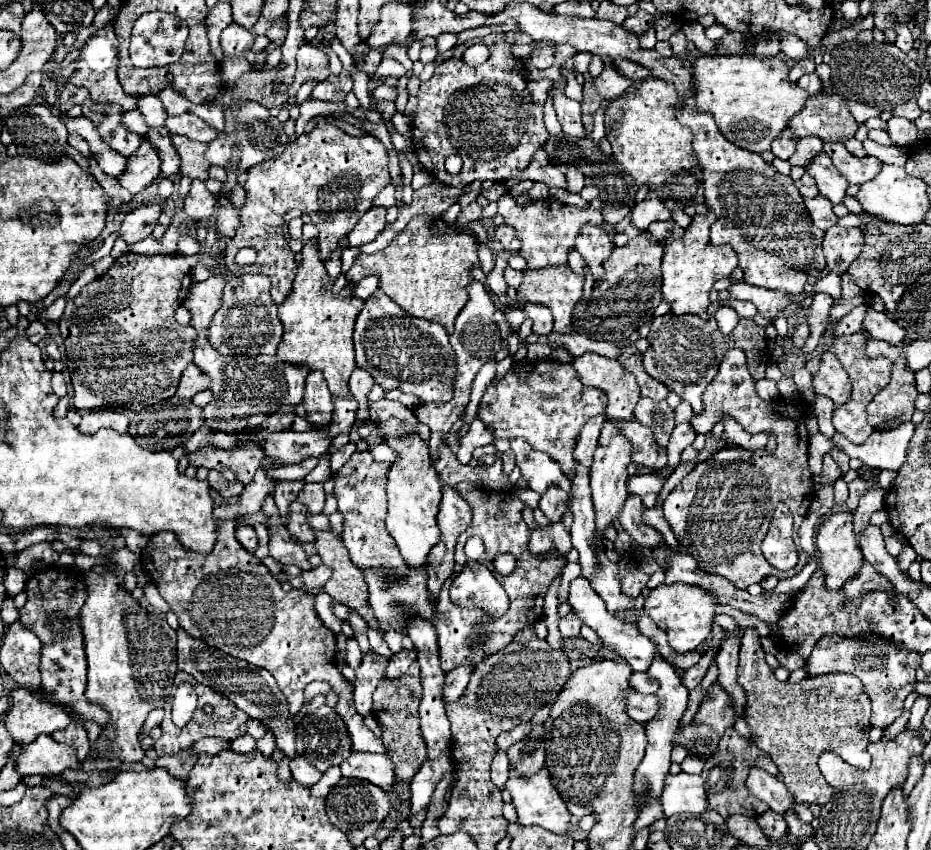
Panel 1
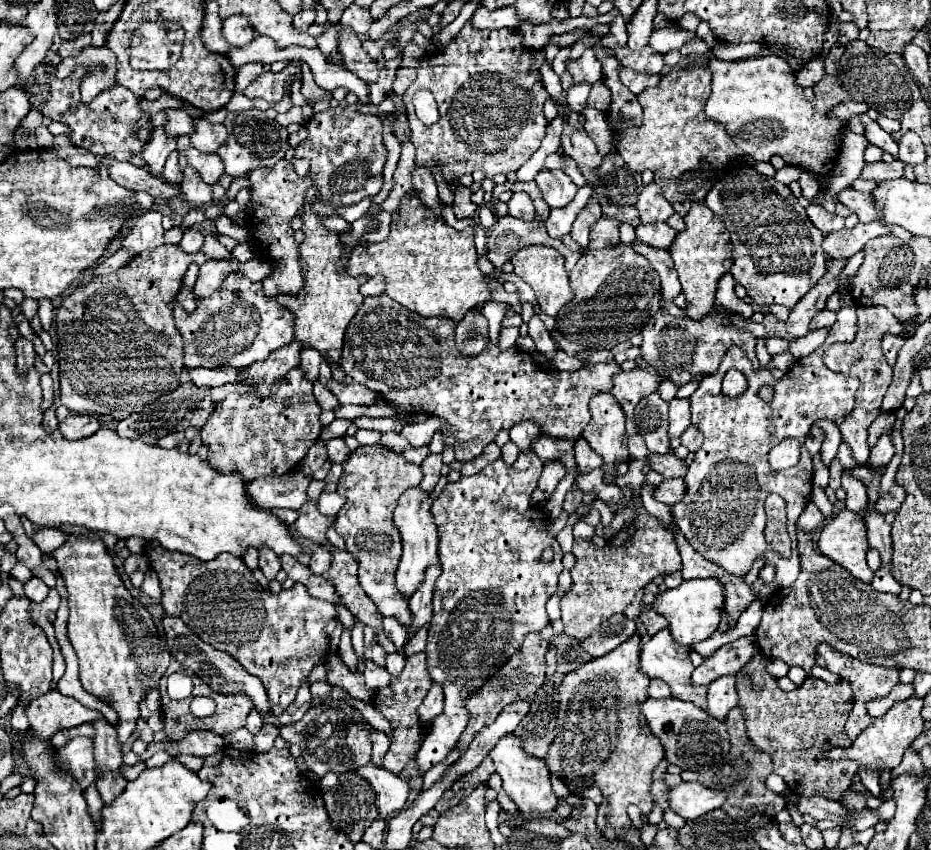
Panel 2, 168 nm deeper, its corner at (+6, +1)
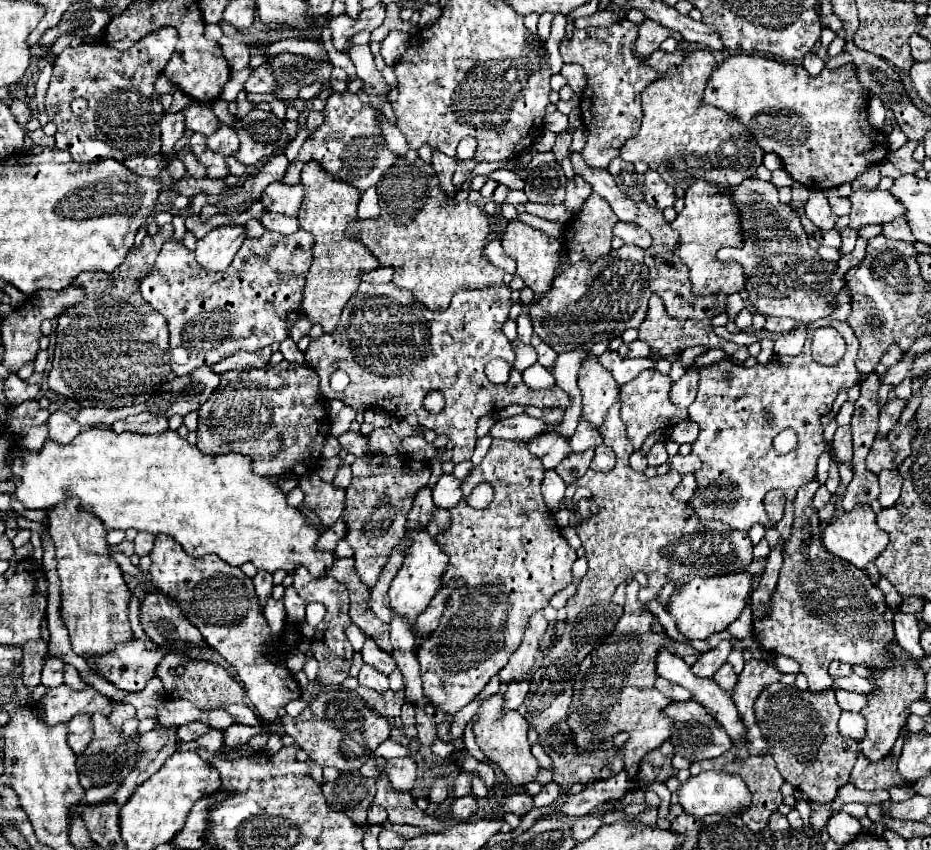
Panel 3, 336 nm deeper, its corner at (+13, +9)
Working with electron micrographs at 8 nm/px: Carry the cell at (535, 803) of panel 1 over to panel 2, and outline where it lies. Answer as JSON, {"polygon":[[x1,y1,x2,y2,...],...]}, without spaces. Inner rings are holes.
{"polygon":[[504,735,496,743,496,747,490,751,490,757,496,765,496,771,500,773,502,781,504,781,504,791,516,803,516,811,522,817,526,817,526,819,550,817,558,807,558,797,554,795,554,791,550,787,550,771,542,759,536,759,528,753,522,753,518,743,520,743,518,737]]}

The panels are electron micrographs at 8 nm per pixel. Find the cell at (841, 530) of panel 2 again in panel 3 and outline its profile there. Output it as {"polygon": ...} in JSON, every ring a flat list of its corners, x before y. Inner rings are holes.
{"polygon":[[855,505,851,513,843,513,833,523,829,523,823,533,823,545,827,547,827,551,849,561,859,569,865,569,867,563,877,559,881,551,887,547,887,543,889,543,889,535,883,529,879,529,871,505]]}

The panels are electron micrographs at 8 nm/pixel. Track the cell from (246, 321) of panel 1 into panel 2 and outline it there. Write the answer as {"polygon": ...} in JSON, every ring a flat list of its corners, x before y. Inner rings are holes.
{"polygon":[[230,273,226,277,226,281,222,283,222,287,214,293,214,297,208,297,204,301,198,303,196,311,186,313,182,311,182,307,174,305,174,319,176,319,176,327,184,337,184,367,192,369,192,367,248,367,256,361,266,359,272,351,280,349,282,345,288,345,294,337,294,317,290,313,286,313,286,309,282,309,272,297,266,297,262,291,262,283,252,283,248,281,244,275,240,273]]}

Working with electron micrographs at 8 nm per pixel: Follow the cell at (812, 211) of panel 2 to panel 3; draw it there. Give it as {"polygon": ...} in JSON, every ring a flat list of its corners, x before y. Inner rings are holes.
{"polygon":[[811,191,805,203,805,215,819,229,833,229,837,215,831,211,829,199,825,191]]}

